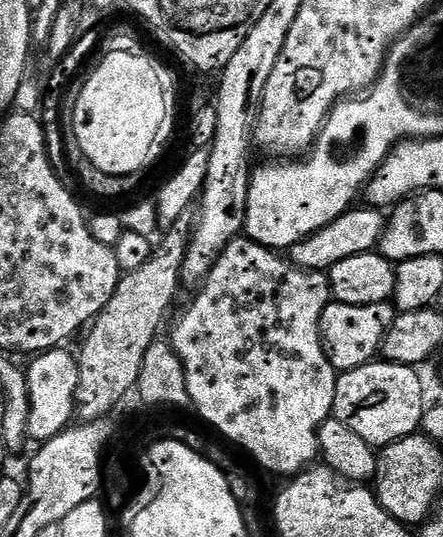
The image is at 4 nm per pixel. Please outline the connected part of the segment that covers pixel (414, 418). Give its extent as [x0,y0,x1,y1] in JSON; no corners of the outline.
[332,360,427,448]

